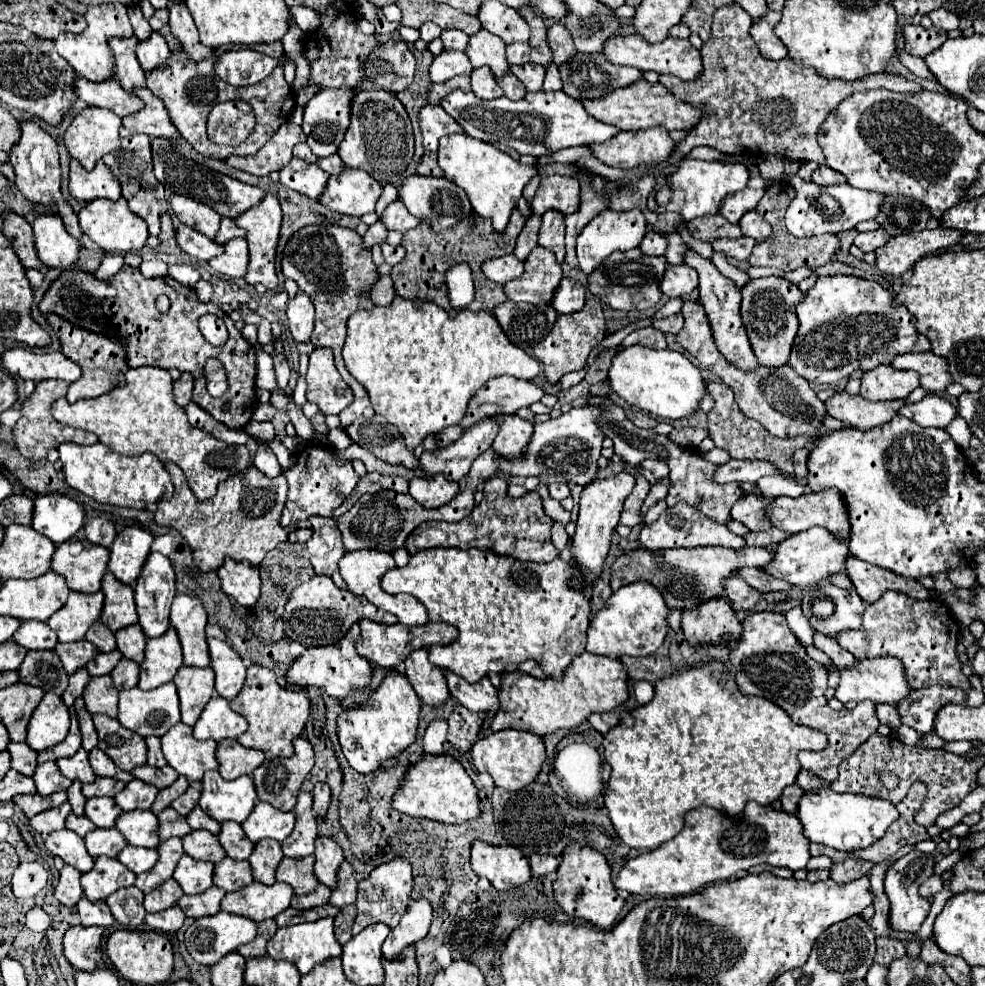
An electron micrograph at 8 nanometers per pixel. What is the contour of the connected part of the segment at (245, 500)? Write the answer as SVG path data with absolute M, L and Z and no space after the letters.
M173 462L163 464L171 474L175 494L171 500L157 502L155 522L159 526L173 526L189 542L193 550L193 562L201 572L217 570L223 564L223 558L259 564L269 550L281 542L287 542L291 528L279 526L279 518L287 500L287 482L283 474L277 478L265 478L261 470L249 466L241 474L221 482L215 498L201 502L187 486L183 470Z

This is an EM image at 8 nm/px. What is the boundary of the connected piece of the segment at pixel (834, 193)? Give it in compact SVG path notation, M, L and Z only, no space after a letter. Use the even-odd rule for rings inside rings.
M793 176L791 184L795 186L795 198L791 200L785 212L785 226L797 238L809 238L819 234L841 234L845 230L855 228L857 222L875 218L883 204L883 196L879 192L857 190L849 184L821 188L815 182L803 182L799 176Z

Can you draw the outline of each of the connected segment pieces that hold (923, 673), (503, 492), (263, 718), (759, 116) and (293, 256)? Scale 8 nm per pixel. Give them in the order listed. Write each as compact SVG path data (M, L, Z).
M889 590L877 602L867 606L861 628L837 634L837 642L857 660L875 656L899 658L905 666L911 688L941 684L969 690L969 680L963 676L961 662L957 660L955 652L955 646L959 642L959 626L957 622L953 622L953 614L949 614L949 608L939 600L917 602L907 594L897 594Z
M493 476L485 482L485 496L473 508L473 512L461 522L425 522L409 534L405 540L405 548L409 554L415 554L425 548L481 548L493 550L497 554L509 554L517 560L533 560L533 562L549 562L559 556L559 550L551 542L551 524L543 512L541 498L535 492L527 492L521 498L511 498L507 494L507 482L499 476Z
M251 664L247 668L247 680L243 690L231 702L231 708L247 718L247 732L243 732L237 742L245 748L257 748L267 756L293 756L293 740L303 732L309 718L309 696L305 690L287 690L277 684L277 676L263 666Z
M735 2L729 6L717 8L713 14L713 38L709 42L703 42L701 46L701 60L705 70L701 72L701 78L697 82L683 82L673 76L659 76L659 82L667 86L667 90L677 98L683 100L691 106L703 108L701 122L693 126L693 130L687 130L685 140L677 142L677 150L673 150L673 158L669 162L661 162L661 166L645 166L647 174L653 176L655 180L663 176L665 166L681 162L695 146L711 146L719 152L727 154L779 154L789 160L799 160L799 162L817 162L825 164L825 156L817 144L817 128L825 120L825 116L847 96L861 92L861 90L873 90L873 88L887 88L891 92L921 92L923 88L915 82L909 82L903 76L891 76L891 74L871 74L861 80L845 82L839 78L821 78L813 66L801 66L799 62L793 62L789 56L783 60L767 60L759 54L757 46L753 44L749 36L751 28L751 18L737 6Z
M313 224L303 226L297 230L285 244L283 258L281 258L281 270L285 278L291 278L299 284L299 288L313 300L315 304L315 328L311 334L311 342L315 346L331 346L335 354L335 366L341 374L341 378L347 382L347 386L353 390L353 404L349 404L341 414L341 426L347 428L355 418L365 416L371 418L375 412L371 408L369 396L365 388L347 372L341 350L345 344L345 326L349 314L355 314L363 308L373 308L373 302L369 300L367 292L373 286L373 282L379 278L375 272L375 264L371 262L371 252L361 248L361 236L355 230L331 226L331 224Z

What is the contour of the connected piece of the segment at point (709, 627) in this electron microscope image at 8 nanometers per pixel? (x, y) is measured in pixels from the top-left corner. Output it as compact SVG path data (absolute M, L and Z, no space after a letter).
M711 598L697 608L683 610L681 630L693 646L701 644L729 644L739 640L741 622L725 598Z

